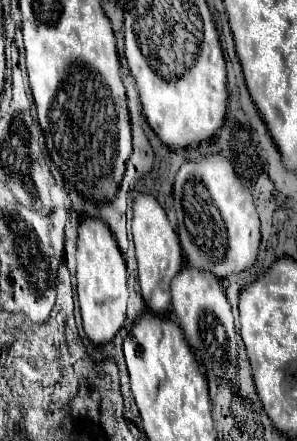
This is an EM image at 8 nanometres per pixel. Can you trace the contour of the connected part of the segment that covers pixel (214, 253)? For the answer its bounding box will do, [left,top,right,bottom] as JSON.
[173,154,261,278]

